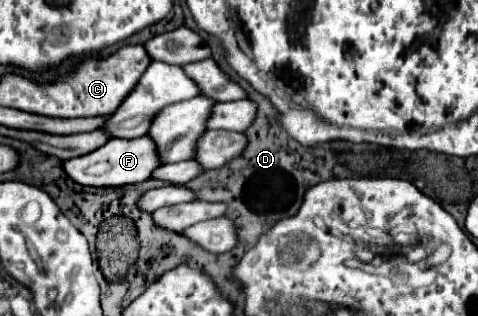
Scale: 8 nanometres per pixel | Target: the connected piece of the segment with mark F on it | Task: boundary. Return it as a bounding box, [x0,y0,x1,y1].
[63,137,159,187]

